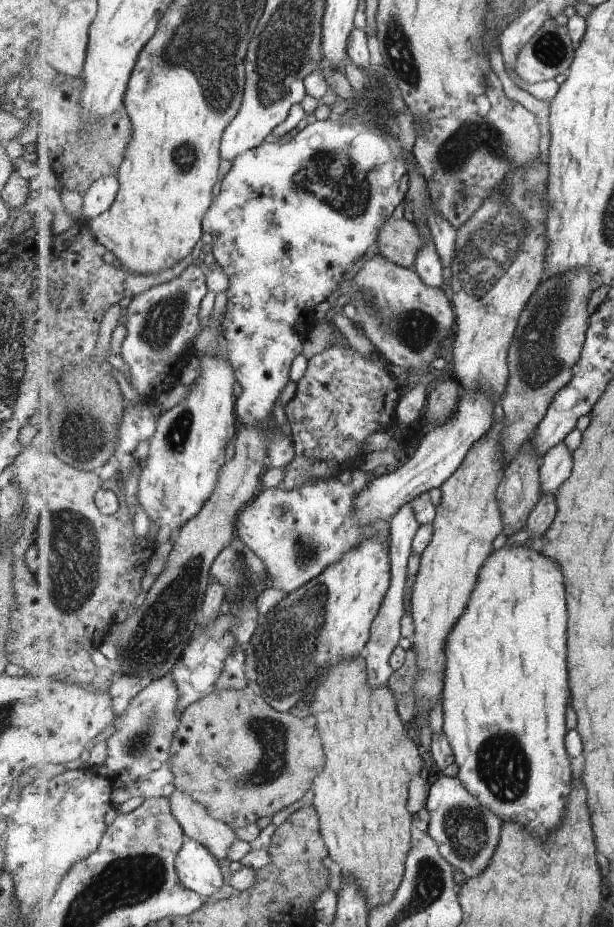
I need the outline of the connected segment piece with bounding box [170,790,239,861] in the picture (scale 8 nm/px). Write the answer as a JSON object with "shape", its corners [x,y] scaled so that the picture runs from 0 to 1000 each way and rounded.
{"shape":[[[292,852],[277,859],[277,863],[282,878],[305,904],[329,908],[357,929],[371,926],[376,913],[389,906],[384,895],[366,887],[350,885],[331,867]]]}

